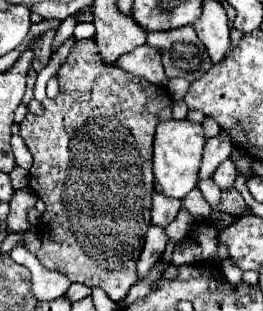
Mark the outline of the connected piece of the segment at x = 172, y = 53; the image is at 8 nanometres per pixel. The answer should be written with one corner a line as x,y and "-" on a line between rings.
193,26
175,30
149,32
147,44
157,48
163,56
163,68
167,78
185,78
189,82
199,80
211,70
213,62
197,38

